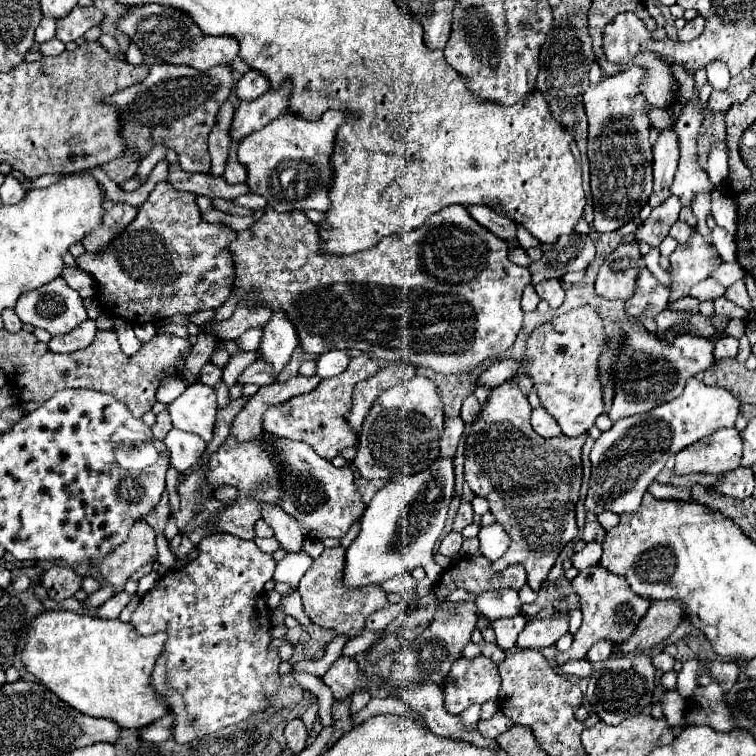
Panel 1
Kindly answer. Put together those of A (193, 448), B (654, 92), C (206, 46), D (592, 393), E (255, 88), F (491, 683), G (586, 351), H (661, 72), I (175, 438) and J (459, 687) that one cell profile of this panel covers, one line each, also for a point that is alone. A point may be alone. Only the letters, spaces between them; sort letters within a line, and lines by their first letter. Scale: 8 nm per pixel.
A I
B H
C
D G
E
F J

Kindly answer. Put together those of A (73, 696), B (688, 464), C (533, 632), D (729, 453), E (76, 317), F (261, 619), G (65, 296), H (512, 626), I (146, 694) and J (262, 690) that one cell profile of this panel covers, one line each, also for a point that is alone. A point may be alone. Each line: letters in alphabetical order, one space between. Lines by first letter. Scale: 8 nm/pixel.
A I
B D
C
E G
F J
H

